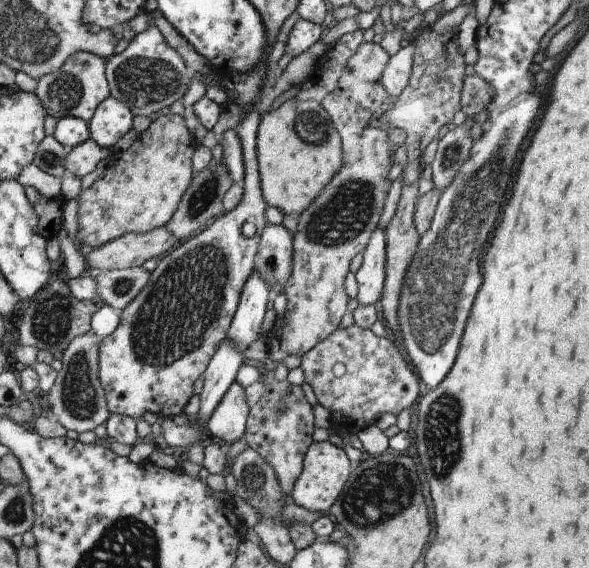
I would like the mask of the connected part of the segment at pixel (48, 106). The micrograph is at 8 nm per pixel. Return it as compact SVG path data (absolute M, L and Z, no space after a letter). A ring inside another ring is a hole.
M80 50L66 58L61 68L36 80L31 89L41 103L45 115L56 121L63 117L78 118L88 125L96 108L109 98L109 89L104 75L105 60L106 58Z

